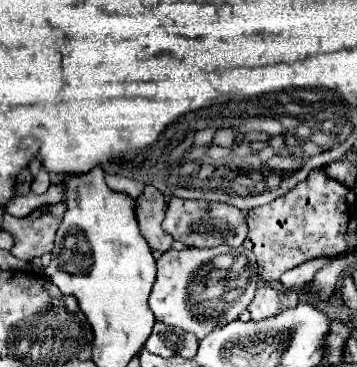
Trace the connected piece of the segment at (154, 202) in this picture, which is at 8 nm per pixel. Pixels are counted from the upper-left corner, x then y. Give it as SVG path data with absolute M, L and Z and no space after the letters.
M144 186L144 192L136 198L136 220L140 226L142 236L146 238L148 246L158 252L166 252L174 238L162 230L162 220L166 212L166 198L152 186Z

